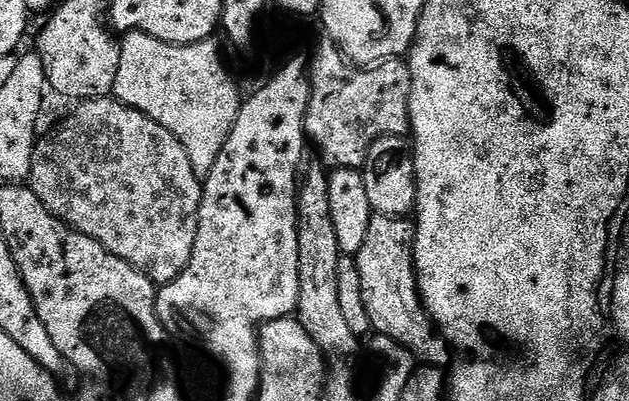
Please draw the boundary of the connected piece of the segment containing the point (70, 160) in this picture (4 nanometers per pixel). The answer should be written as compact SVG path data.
M114 96L80 100L74 107L76 109L48 137L40 136L36 140L35 149L32 151L29 187L57 220L64 221L66 225L70 225L78 233L84 233L97 243L101 243L101 247L105 247L113 255L125 259L125 263L129 263L135 269L140 269L150 281L155 282L156 286L168 285L173 279L177 279L177 275L181 275L181 271L185 271L185 267L193 255L193 243L197 243L199 208L203 198L203 182L199 181L194 173L193 164L189 161L185 147L165 127L161 127L153 119L147 118L141 111L123 105Z

